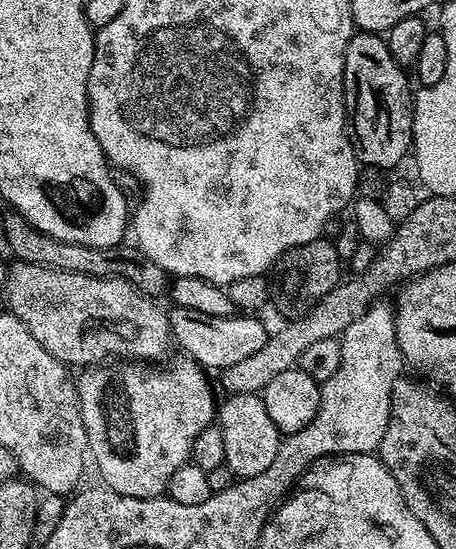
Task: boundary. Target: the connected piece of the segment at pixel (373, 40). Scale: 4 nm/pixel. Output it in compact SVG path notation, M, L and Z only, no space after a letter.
M358 30L351 37L351 41L347 45L347 53L345 54L345 118L347 120L347 130L349 138L353 141L353 152L357 154L358 164L367 167L379 167L382 169L390 169L396 163L401 163L410 154L413 146L413 96L414 88L409 88L409 79L405 76L406 68L402 64L395 61L395 57L391 57L391 49L387 49L384 38L380 34L371 31Z

